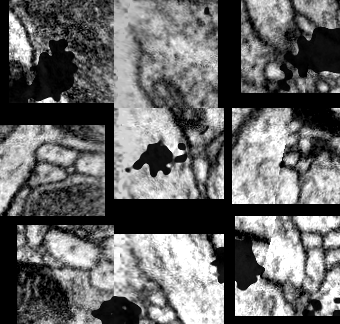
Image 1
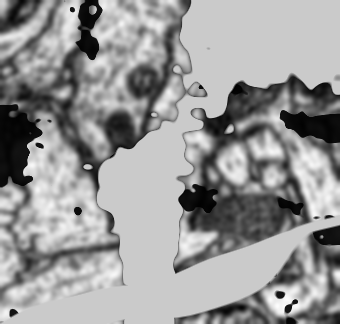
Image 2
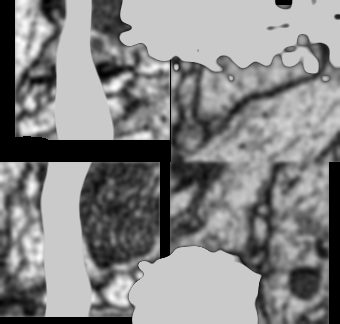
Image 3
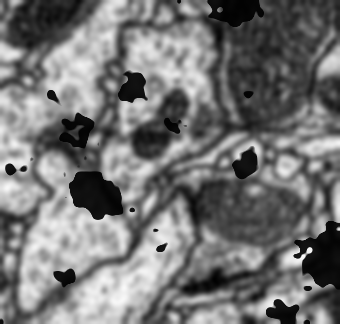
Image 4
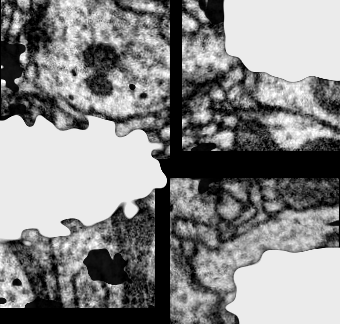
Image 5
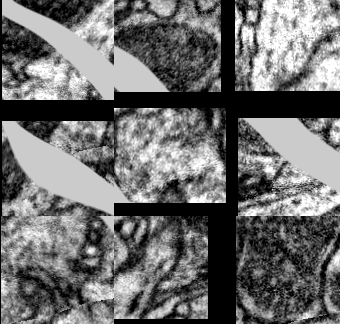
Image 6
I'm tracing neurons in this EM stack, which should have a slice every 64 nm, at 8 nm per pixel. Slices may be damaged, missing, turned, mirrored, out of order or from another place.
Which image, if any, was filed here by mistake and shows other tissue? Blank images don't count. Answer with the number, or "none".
5

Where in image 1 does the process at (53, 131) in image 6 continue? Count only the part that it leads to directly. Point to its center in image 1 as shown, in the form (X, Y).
(192, 76)

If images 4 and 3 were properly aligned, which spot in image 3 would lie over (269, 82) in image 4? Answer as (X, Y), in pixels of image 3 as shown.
(116, 217)

